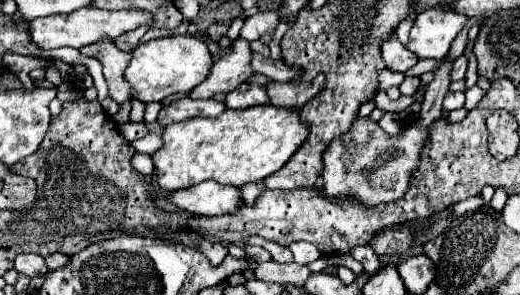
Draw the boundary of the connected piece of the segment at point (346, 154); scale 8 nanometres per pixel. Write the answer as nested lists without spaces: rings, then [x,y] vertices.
[[[445,59],[435,71],[435,79],[425,85],[425,99],[421,103],[421,113],[417,119],[417,125],[405,129],[401,135],[387,135],[377,121],[371,117],[357,117],[349,129],[349,133],[343,133],[341,137],[335,137],[329,147],[323,153],[325,171],[323,181],[325,189],[323,193],[331,199],[339,197],[355,197],[365,207],[373,207],[379,203],[391,203],[405,195],[409,189],[409,177],[413,169],[419,165],[419,153],[427,139],[427,129],[433,121],[441,117],[441,103],[445,93],[449,91],[451,83],[451,67],[453,61]]]

